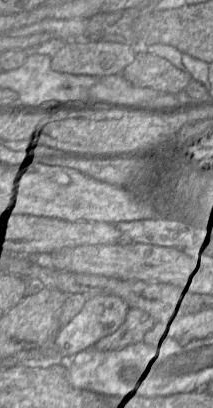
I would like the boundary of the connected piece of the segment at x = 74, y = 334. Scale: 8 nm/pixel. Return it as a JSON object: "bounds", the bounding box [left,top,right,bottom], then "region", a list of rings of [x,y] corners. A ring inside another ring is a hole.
{"bounds":[53,293,130,356],"region":[[[75,293],[67,296],[61,311],[61,328],[53,341],[59,355],[73,356],[91,349],[101,338],[119,330],[130,307],[122,299],[109,295]]]}

